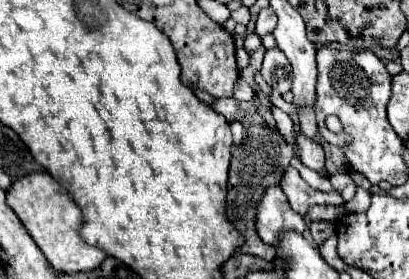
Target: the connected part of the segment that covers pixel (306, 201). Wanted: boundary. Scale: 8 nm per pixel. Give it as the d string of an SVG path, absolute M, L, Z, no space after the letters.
M293 166L285 168L279 186L285 192L291 208L295 212L299 212L301 216L305 216L307 208L313 206L313 204L331 204L331 206L343 206L345 204L345 200L343 200L343 196L339 192L319 192L319 190L313 190L299 176L299 172Z

